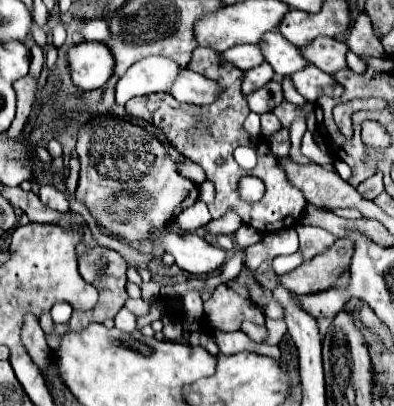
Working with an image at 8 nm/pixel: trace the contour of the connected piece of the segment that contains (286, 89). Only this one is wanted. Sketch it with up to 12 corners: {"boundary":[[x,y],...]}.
{"boundary":[[283,77],[283,93],[287,101],[303,105],[305,99],[295,91],[289,77]]}

